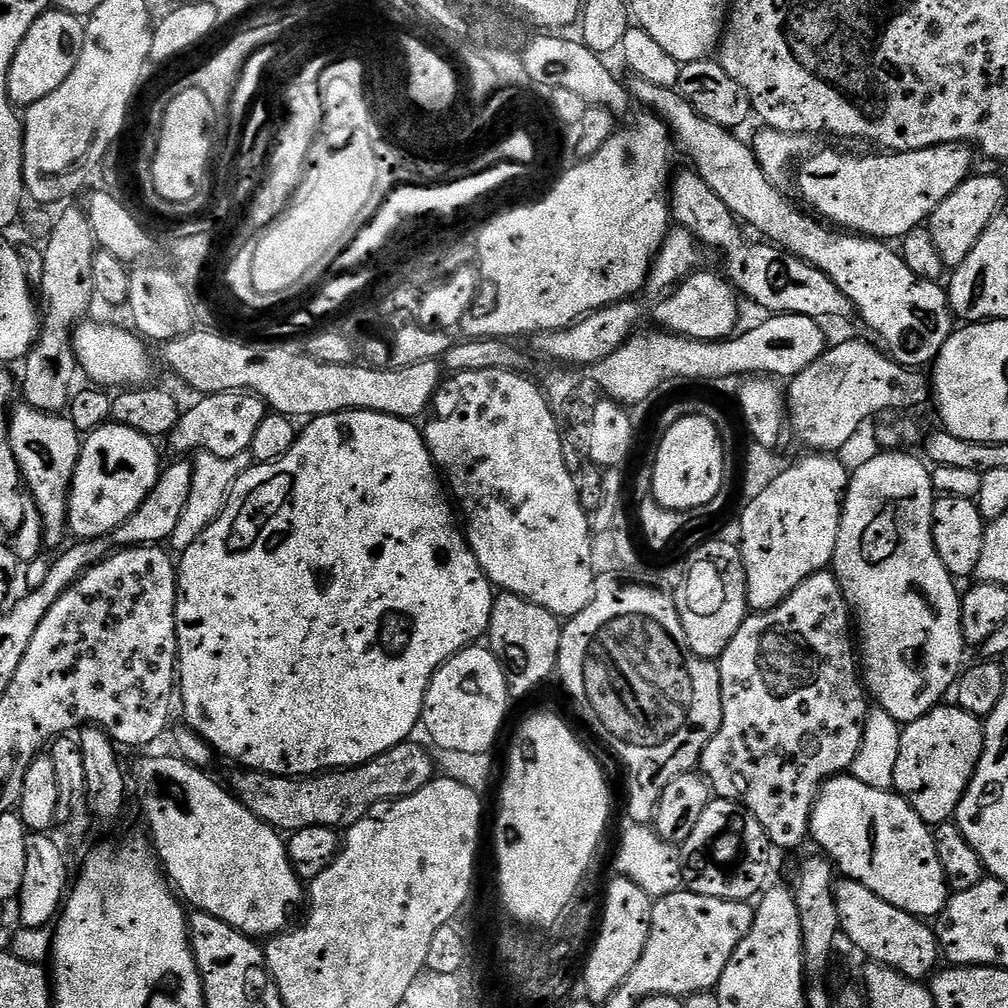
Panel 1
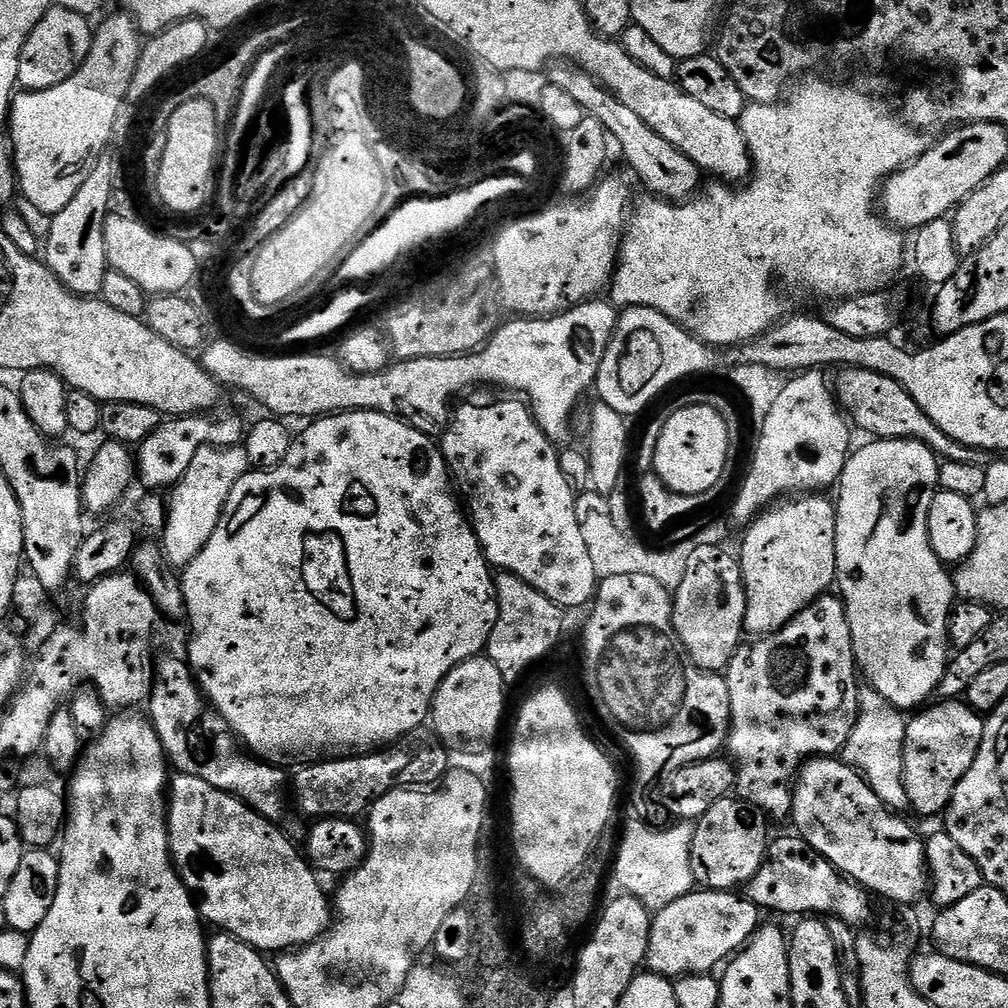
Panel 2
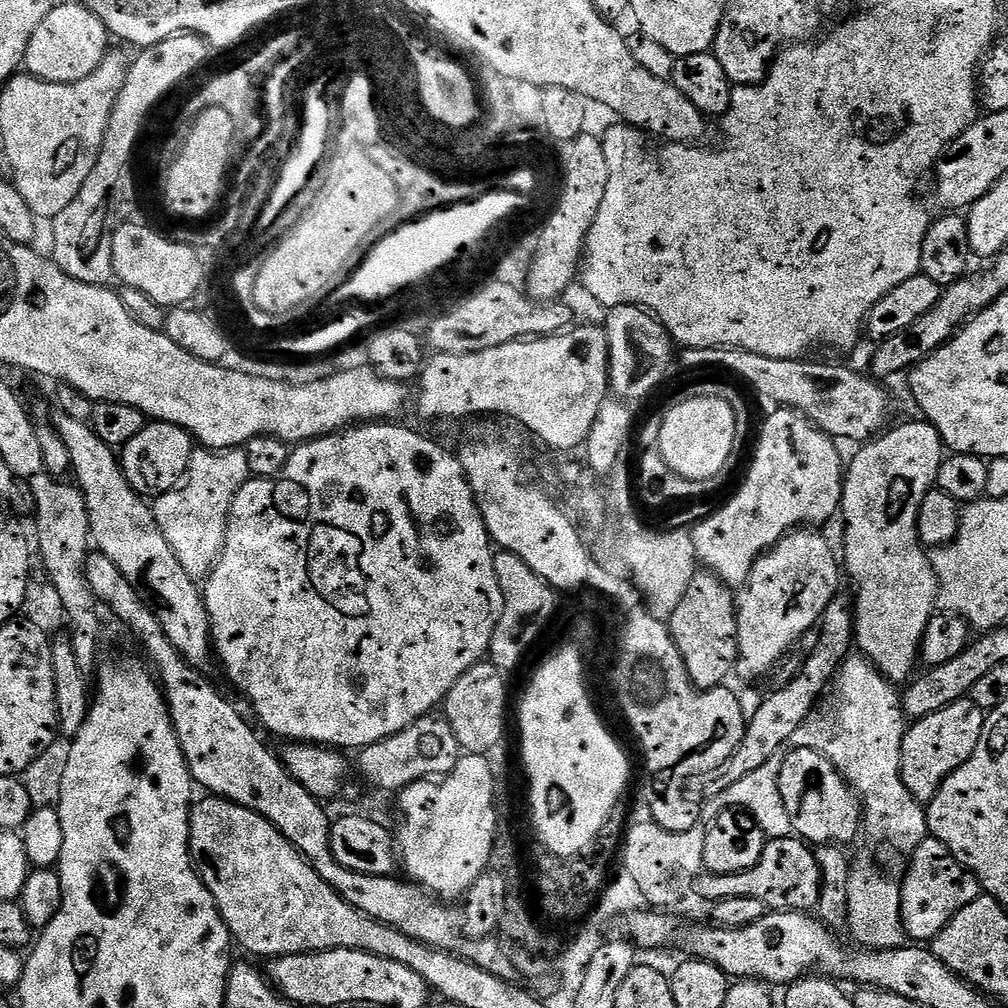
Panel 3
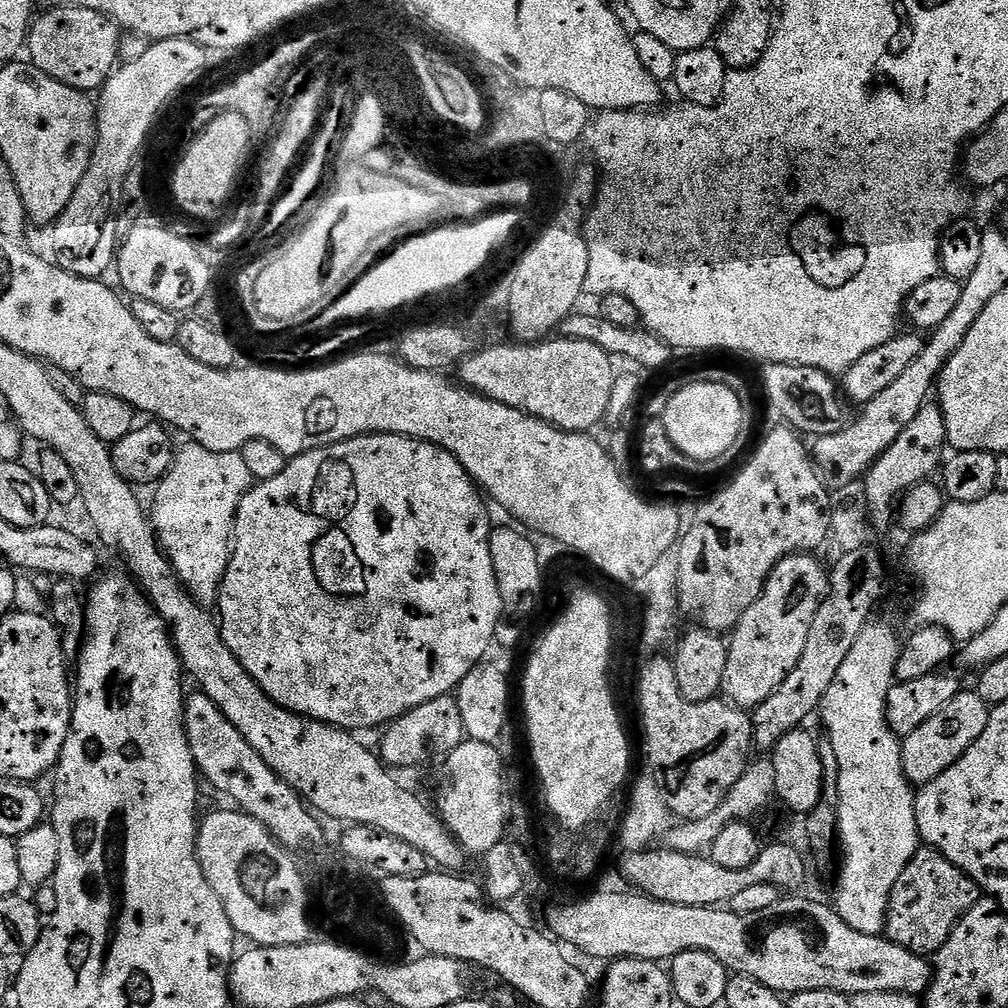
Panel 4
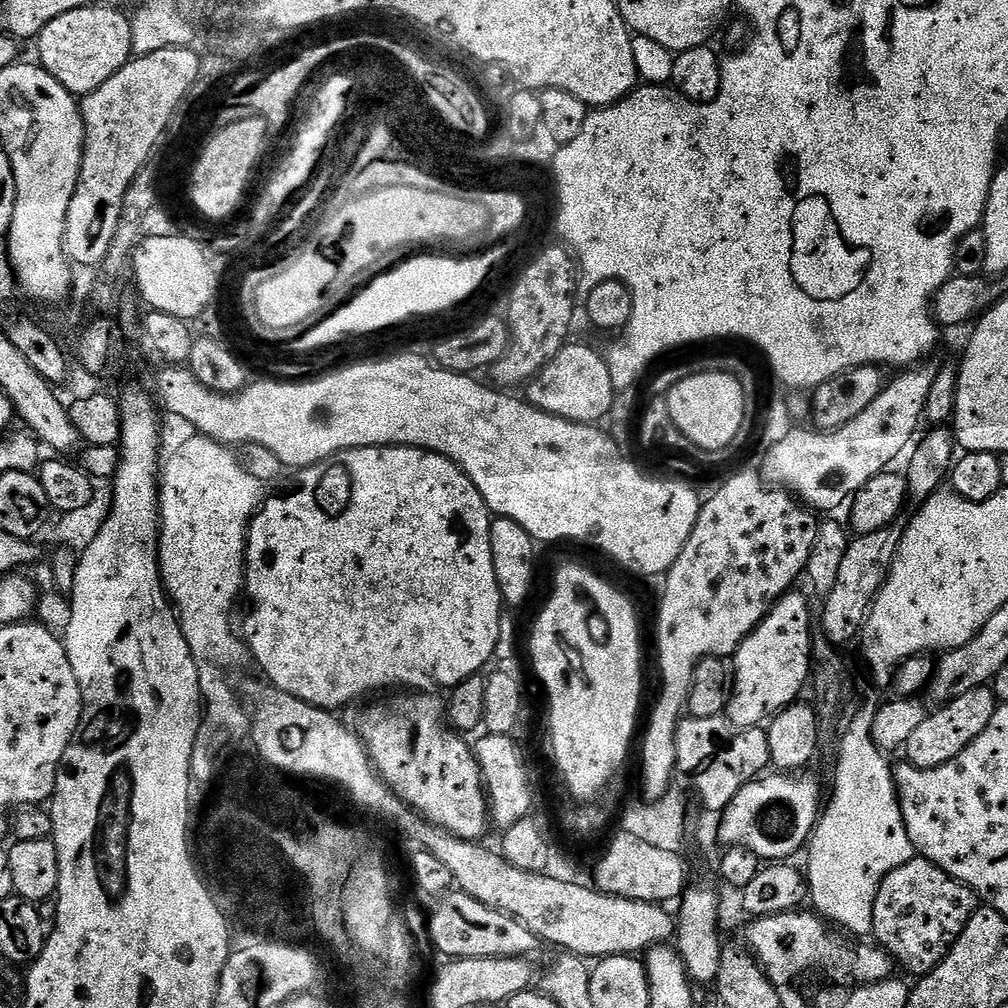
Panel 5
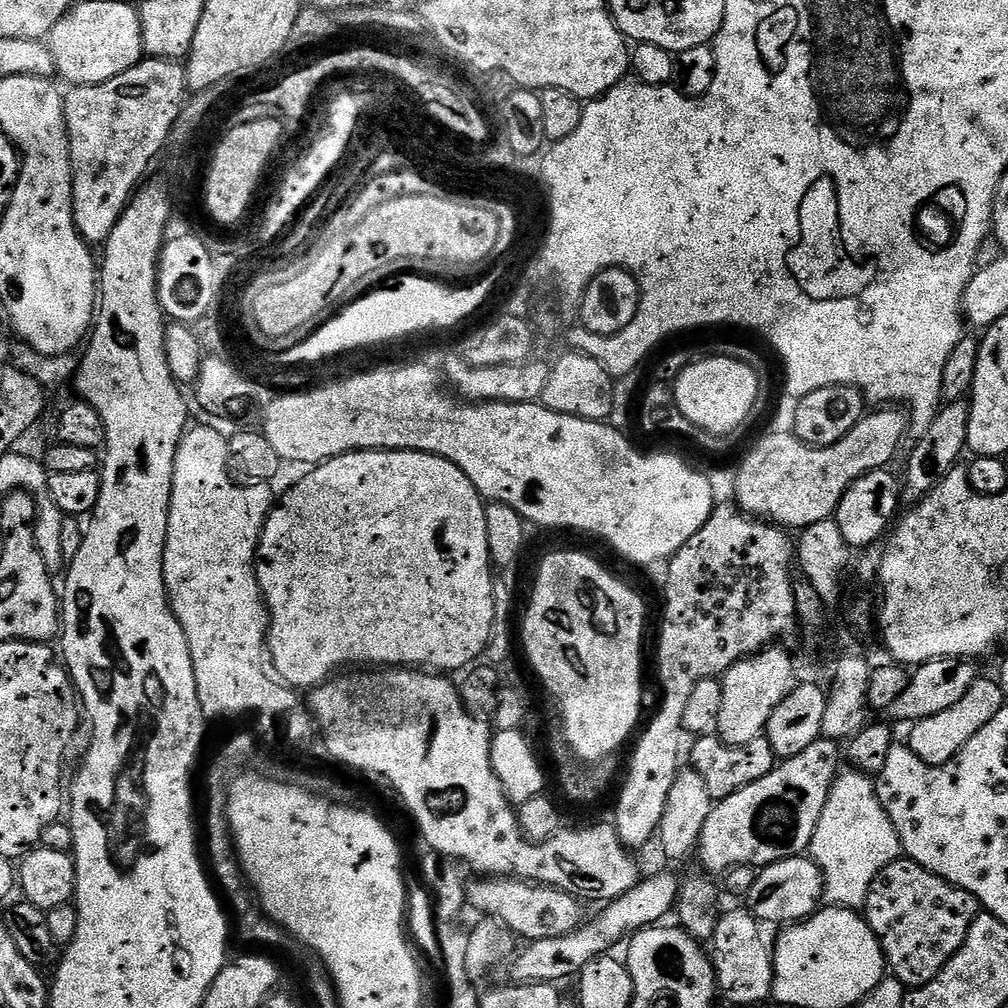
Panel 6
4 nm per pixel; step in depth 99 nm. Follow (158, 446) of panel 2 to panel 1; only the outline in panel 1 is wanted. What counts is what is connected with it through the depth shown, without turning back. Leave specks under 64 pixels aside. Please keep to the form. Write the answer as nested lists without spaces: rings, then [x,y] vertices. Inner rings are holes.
[[[214,392],[200,398],[193,408],[185,407],[180,413],[180,421],[178,426],[174,426],[170,437],[172,448],[178,454],[188,454],[184,452],[192,452],[191,454],[199,454],[201,452],[209,452],[210,454],[218,454],[218,458],[234,458],[234,454],[242,454],[251,449],[254,442],[254,434],[258,431],[258,426],[262,422],[262,418],[266,415],[266,405],[259,396],[245,392]]]

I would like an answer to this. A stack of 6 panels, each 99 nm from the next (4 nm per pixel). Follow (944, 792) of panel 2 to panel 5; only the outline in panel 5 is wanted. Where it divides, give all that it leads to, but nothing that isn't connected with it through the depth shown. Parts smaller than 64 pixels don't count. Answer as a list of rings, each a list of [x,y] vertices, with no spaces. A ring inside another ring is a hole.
[[[985,686],[970,690],[970,694],[962,694],[962,698],[954,698],[949,704],[937,707],[929,711],[927,718],[910,734],[910,742],[906,745],[907,763],[913,764],[915,768],[937,768],[950,758],[962,754],[986,726],[990,726],[990,718],[994,718],[998,707],[996,695],[991,687]]]

